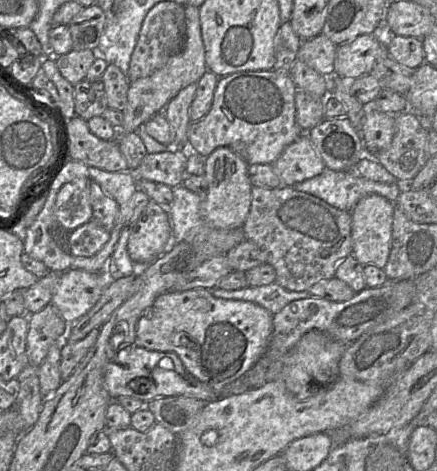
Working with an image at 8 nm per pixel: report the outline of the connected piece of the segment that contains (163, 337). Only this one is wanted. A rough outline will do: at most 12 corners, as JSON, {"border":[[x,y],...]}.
{"border":[[209,289],[161,294],[135,344],[223,386],[265,354],[273,315]]}

